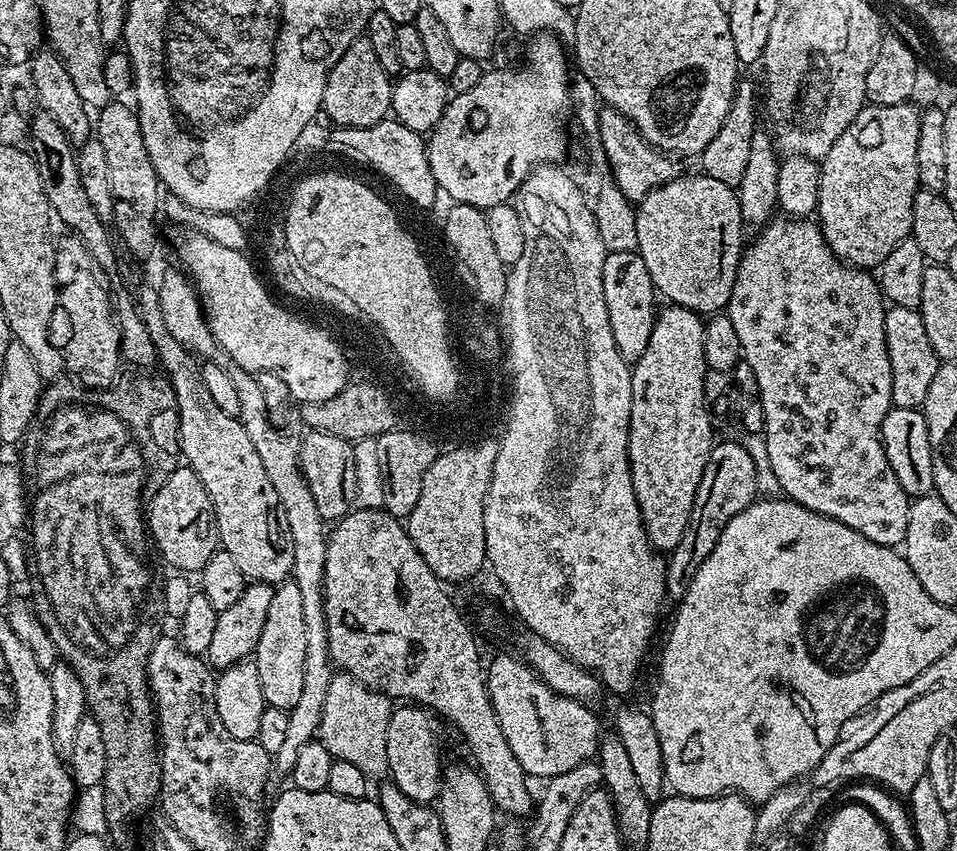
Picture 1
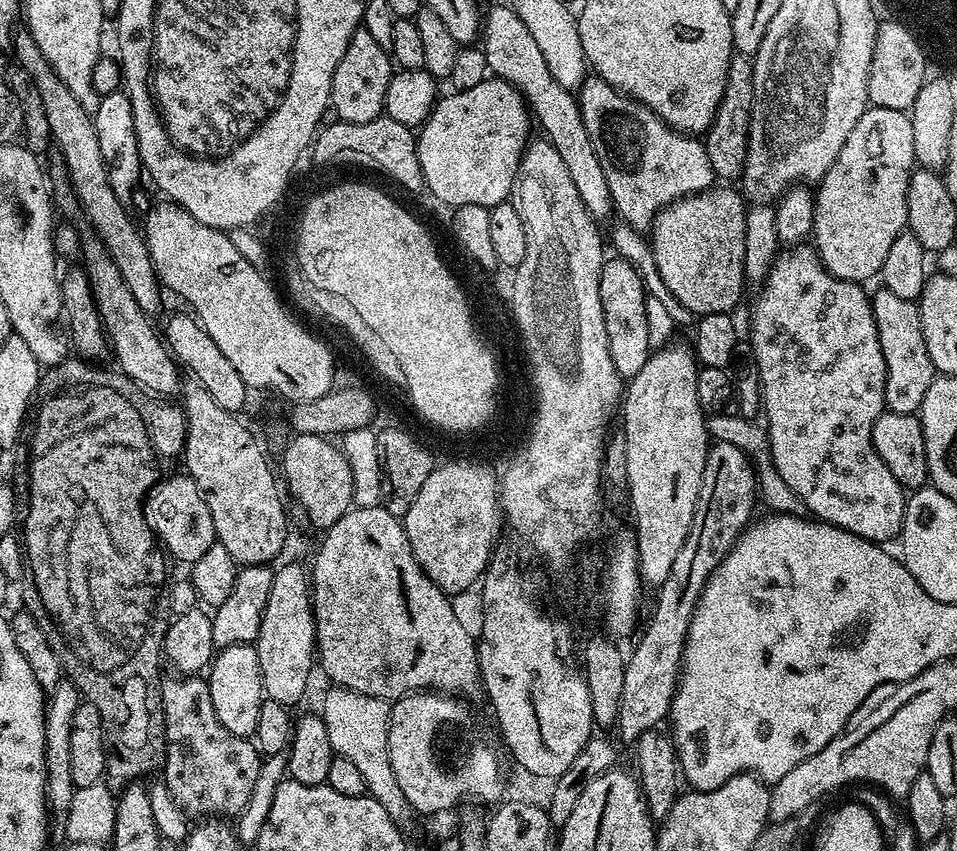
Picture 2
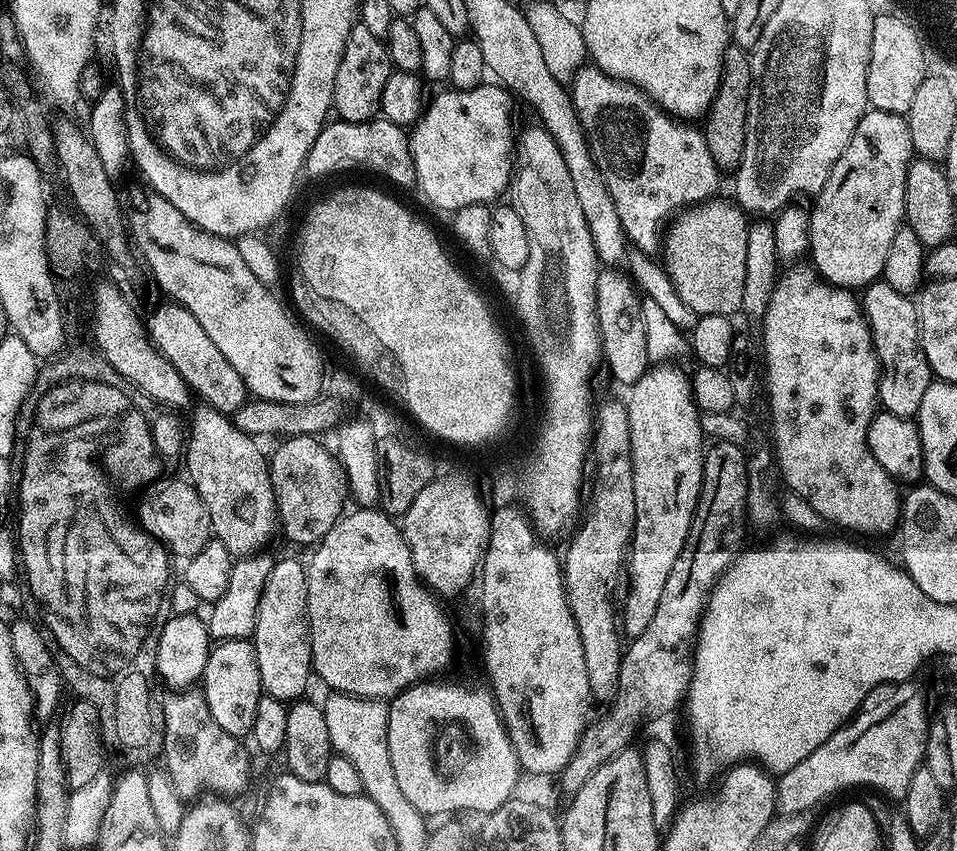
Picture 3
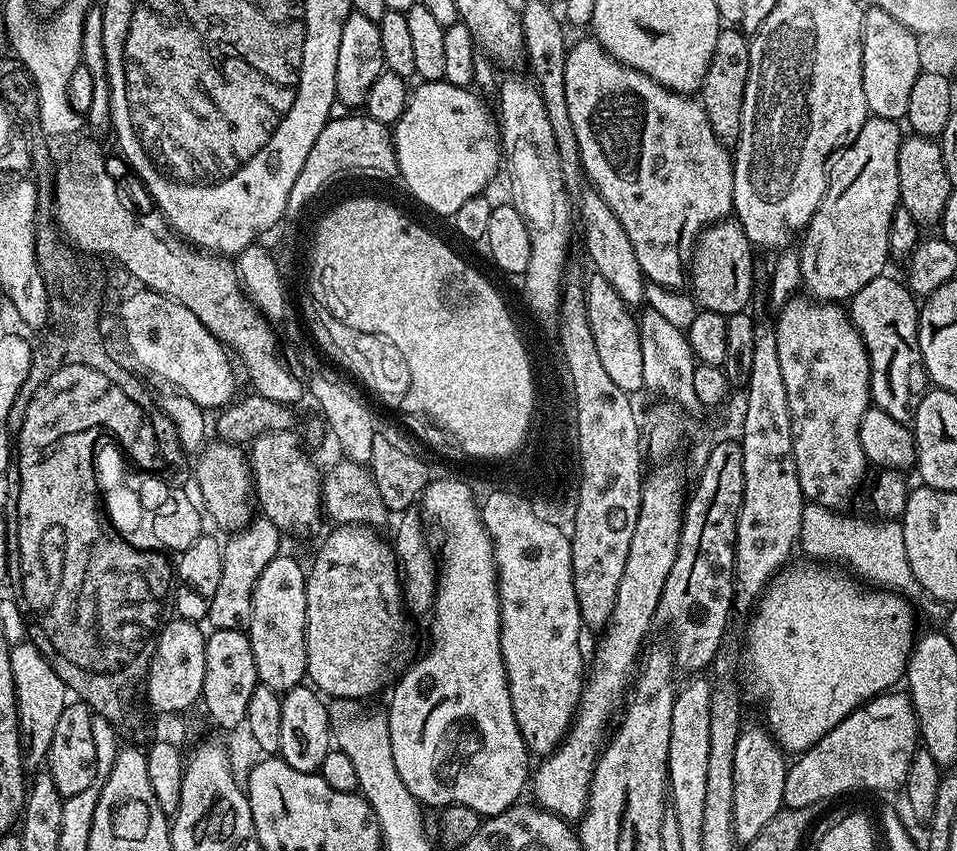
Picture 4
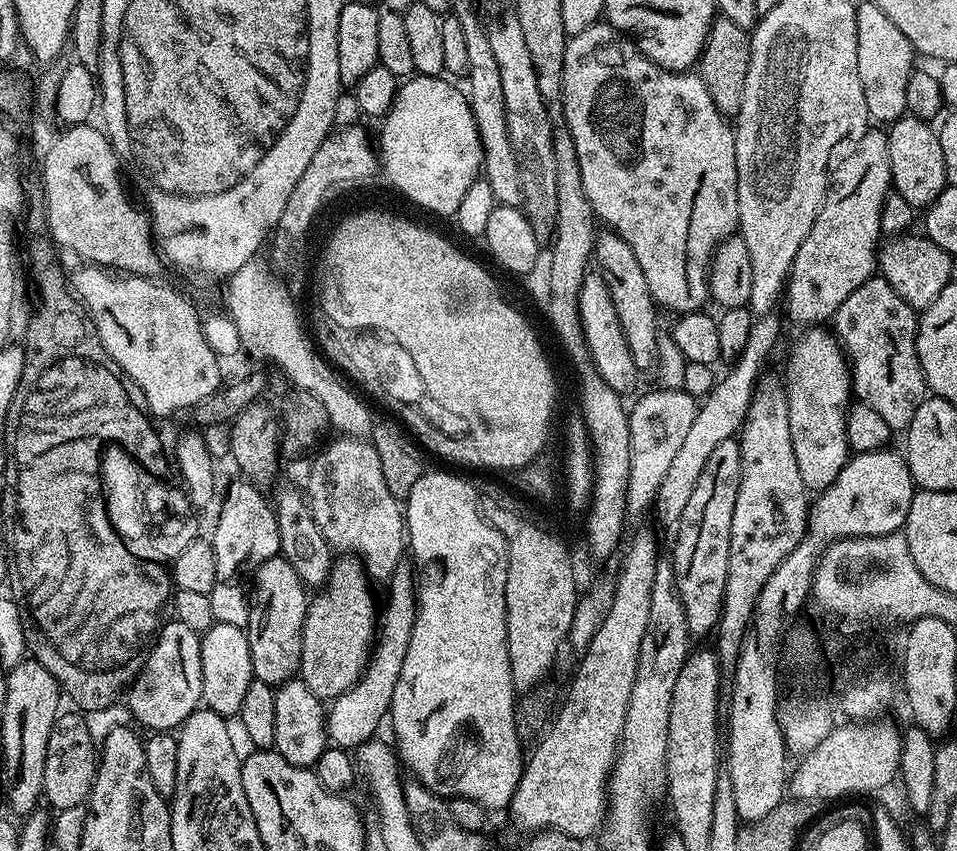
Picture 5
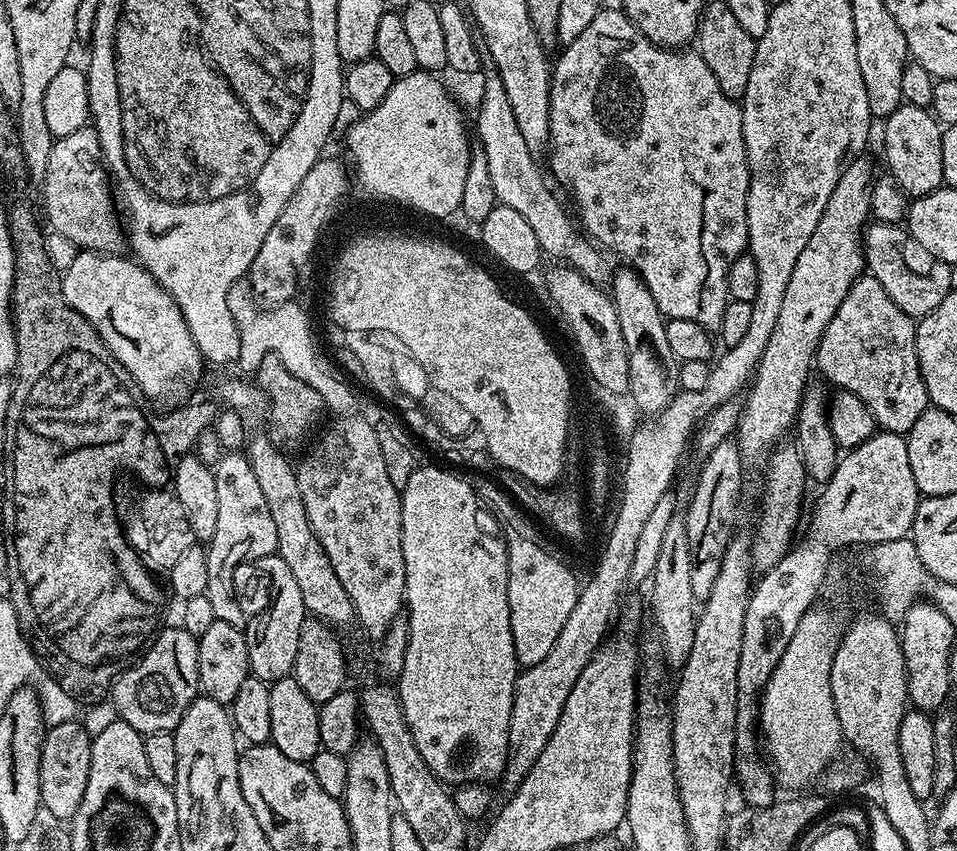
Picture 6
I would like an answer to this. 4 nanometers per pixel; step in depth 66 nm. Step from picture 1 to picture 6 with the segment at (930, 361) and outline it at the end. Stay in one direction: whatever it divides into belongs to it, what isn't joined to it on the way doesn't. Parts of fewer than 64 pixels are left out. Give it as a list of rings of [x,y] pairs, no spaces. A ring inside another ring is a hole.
[[[862,274],[854,282],[854,286],[850,286],[846,298],[842,298],[838,314],[830,318],[830,326],[826,326],[820,345],[816,347],[814,364],[818,372],[826,379],[833,380],[837,389],[858,394],[858,398],[866,402],[870,414],[874,414],[877,425],[885,432],[906,434],[930,407],[915,348],[916,327],[917,321],[907,316],[894,302],[894,298],[890,298],[890,294],[882,290],[882,282],[878,282],[878,278]]]

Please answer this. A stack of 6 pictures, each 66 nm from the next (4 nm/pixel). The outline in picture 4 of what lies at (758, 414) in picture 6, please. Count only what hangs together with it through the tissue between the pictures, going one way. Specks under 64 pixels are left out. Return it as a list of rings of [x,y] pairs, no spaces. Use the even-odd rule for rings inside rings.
[[[869,115],[868,121],[862,126],[862,130],[858,134],[858,138],[854,138],[854,142],[849,144],[831,161],[828,169],[828,189],[822,198],[822,202],[818,206],[818,210],[810,218],[808,227],[803,229],[802,237],[804,241],[798,244],[800,254],[800,265],[802,266],[802,278],[800,279],[803,291],[807,293],[811,299],[821,302],[848,302],[854,294],[858,294],[858,290],[862,290],[862,286],[866,286],[866,282],[874,282],[874,278],[885,275],[887,264],[890,264],[890,253],[888,250],[888,239],[890,238],[890,222],[894,218],[896,209],[900,207],[900,195],[898,194],[898,150],[900,149],[900,141],[902,139],[901,125],[895,120],[887,120],[886,118],[878,118]]]

